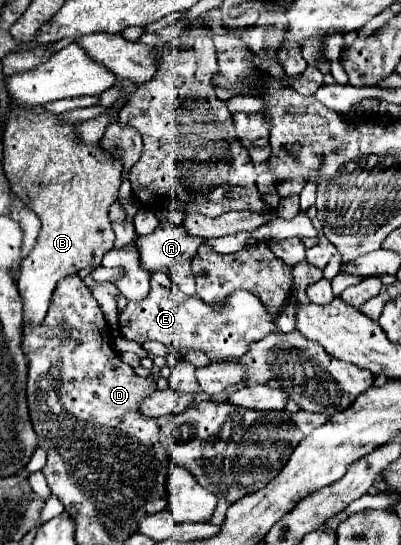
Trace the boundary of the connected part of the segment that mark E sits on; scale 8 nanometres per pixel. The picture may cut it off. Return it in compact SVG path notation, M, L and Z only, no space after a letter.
M152 273L150 295L144 301L130 301L120 313L120 331L130 341L160 341L176 357L184 357L188 351L202 351L210 361L236 359L248 353L250 343L276 333L274 319L262 307L262 301L252 293L232 293L232 303L206 305L200 297L186 297L166 273Z

